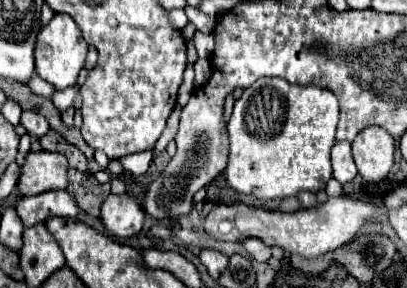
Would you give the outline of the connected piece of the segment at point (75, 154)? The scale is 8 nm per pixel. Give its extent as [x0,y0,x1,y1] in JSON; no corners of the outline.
[64,147,88,171]

